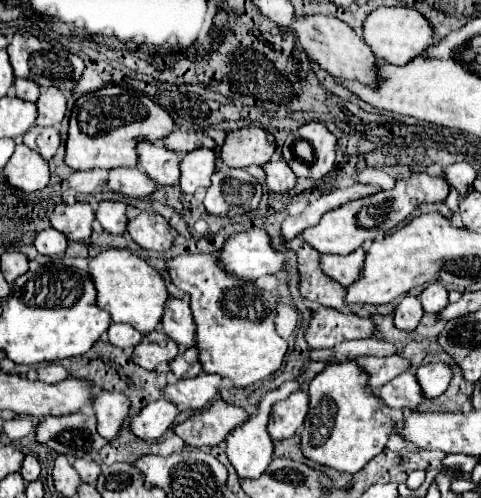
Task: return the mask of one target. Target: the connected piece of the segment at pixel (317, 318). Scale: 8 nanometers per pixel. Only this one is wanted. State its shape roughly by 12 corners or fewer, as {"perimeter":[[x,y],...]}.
{"perimeter":[[312,308],[304,334],[310,348],[370,338],[370,318],[336,308]]}

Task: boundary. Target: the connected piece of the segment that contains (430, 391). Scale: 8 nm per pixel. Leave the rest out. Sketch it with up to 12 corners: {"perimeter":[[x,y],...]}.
{"perimeter":[[426,364],[416,372],[422,396],[446,392],[452,372],[446,364]]}

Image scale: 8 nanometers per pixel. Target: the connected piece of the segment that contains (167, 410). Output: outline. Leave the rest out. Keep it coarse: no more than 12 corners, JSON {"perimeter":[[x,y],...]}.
{"perimeter":[[168,400],[146,404],[130,422],[140,440],[158,440],[180,410]]}

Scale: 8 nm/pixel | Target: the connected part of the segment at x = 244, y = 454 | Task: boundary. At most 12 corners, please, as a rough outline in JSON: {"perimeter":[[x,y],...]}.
{"perimeter":[[300,384],[266,392],[258,412],[226,436],[226,456],[242,478],[258,478],[272,460],[266,432],[274,398]]}

